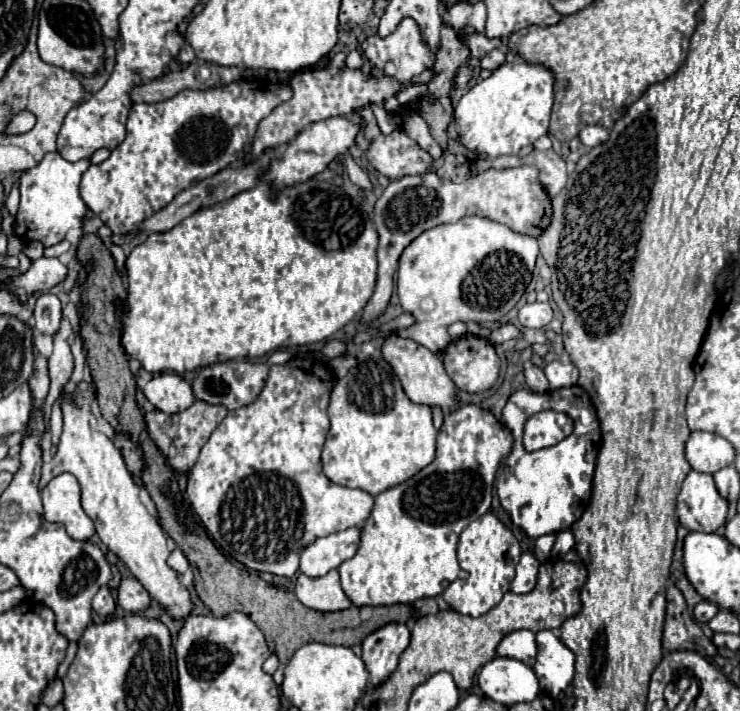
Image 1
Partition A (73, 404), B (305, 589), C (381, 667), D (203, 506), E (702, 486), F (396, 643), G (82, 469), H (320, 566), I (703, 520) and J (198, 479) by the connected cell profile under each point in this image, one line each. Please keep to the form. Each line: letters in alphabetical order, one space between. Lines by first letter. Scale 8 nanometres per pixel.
A G
B
C F
D J
E I
H

